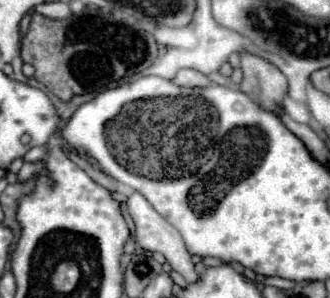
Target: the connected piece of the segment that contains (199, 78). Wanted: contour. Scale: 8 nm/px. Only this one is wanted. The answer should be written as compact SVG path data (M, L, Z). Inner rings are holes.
M183 69L177 73L177 77L173 79L177 85L185 85L185 87L207 87L211 85L211 79L199 71L193 69Z

